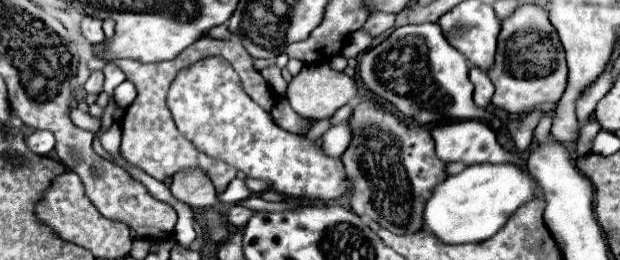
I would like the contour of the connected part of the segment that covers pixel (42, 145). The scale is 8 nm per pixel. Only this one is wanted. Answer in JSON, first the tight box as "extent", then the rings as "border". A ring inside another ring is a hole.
{"extent":[26,130,54,156],"border":[[[36,130],[36,132],[32,132],[32,134],[26,138],[26,144],[28,144],[28,148],[30,148],[34,154],[46,156],[46,154],[50,154],[50,150],[54,148],[54,136],[52,136],[52,132]]]}

